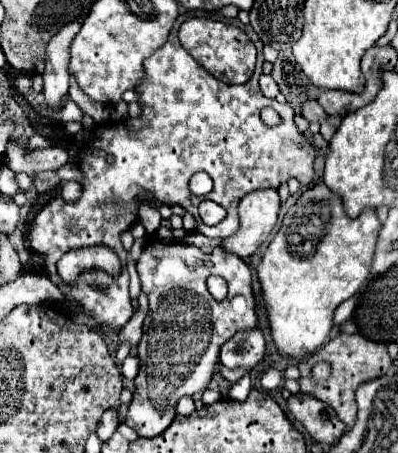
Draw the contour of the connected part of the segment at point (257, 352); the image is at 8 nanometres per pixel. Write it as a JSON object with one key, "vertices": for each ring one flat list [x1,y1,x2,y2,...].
{"vertices":[[247,329,235,333,221,347,221,363,229,369,253,369,265,355,265,337,261,329]]}

